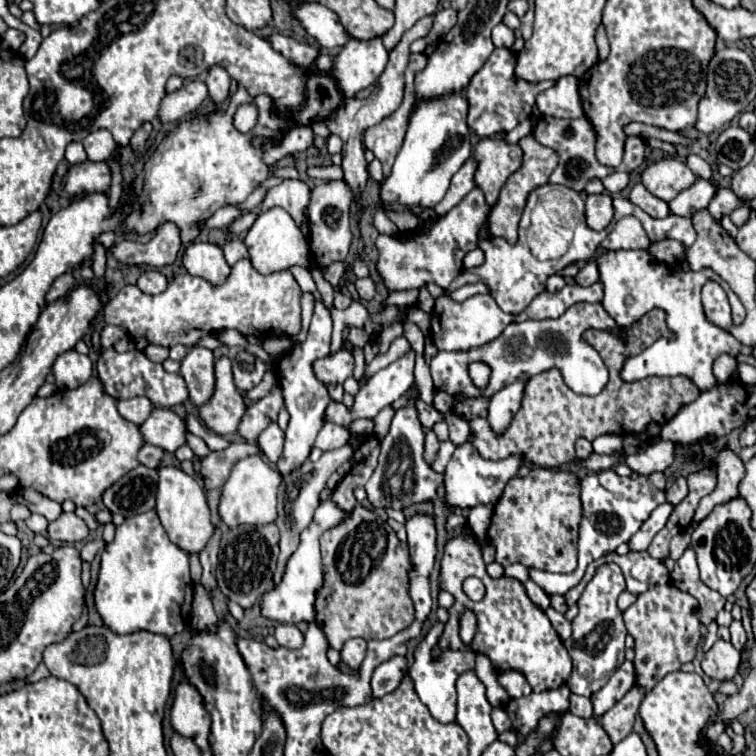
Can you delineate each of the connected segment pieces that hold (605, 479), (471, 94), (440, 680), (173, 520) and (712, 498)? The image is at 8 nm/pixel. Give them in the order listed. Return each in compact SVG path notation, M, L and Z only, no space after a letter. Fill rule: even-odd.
M606 469L592 475L586 475L580 481L580 497L582 497L582 521L580 521L580 541L578 541L578 567L574 573L568 575L556 575L548 571L530 571L530 579L536 581L548 595L566 595L572 587L576 587L586 567L608 555L614 553L620 543L628 543L630 537L642 527L642 523L650 517L650 513L664 503L664 491L666 491L666 475L664 473L652 473L648 477L640 475L638 479L620 477L616 471Z
M494 49L492 55L482 65L482 69L472 77L472 81L466 87L466 95L468 95L468 101L470 101L468 127L472 131L476 131L480 137L492 137L492 135L498 135L498 133L512 131L522 119L531 116L536 95L550 89L552 85L556 85L554 81L544 81L544 83L538 83L538 85L518 81L512 75L514 65L516 65L516 57L510 49Z
M434 623L426 637L420 641L416 653L414 653L414 665L410 669L410 677L414 679L416 693L420 701L430 709L432 717L440 723L452 723L456 721L456 679L460 673L474 669L474 651L472 649L458 649L458 651L442 651L438 657L434 657L434 649L442 637L444 623Z
M160 467L160 481L156 493L156 511L158 517L174 545L186 553L200 553L214 535L214 523L210 519L210 507L204 493L204 487L196 483L194 477L186 475L176 467Z
M724 449L718 459L716 459L716 469L718 469L718 485L712 495L706 495L694 515L694 523L700 523L706 519L716 505L728 503L738 497L738 485L744 479L746 467L738 455L734 455L730 449Z

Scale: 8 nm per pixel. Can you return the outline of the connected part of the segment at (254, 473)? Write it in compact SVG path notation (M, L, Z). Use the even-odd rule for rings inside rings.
M248 455L246 459L240 459L226 479L218 503L220 521L234 529L238 525L268 525L276 521L276 493L278 485L282 481L282 475L276 471L274 465L266 463L260 455Z

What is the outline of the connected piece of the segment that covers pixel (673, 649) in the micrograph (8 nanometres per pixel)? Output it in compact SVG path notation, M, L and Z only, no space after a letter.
M672 583L650 587L646 593L640 593L636 603L624 611L624 623L628 633L634 637L634 667L636 667L636 685L650 691L664 675L678 671L684 663L692 661L700 643L700 619L698 603L692 595L680 591Z

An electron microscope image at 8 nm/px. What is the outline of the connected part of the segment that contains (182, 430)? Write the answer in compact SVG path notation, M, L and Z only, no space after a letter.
M154 409L152 415L140 425L144 441L164 451L174 453L178 447L186 445L186 421L178 417L172 409Z

